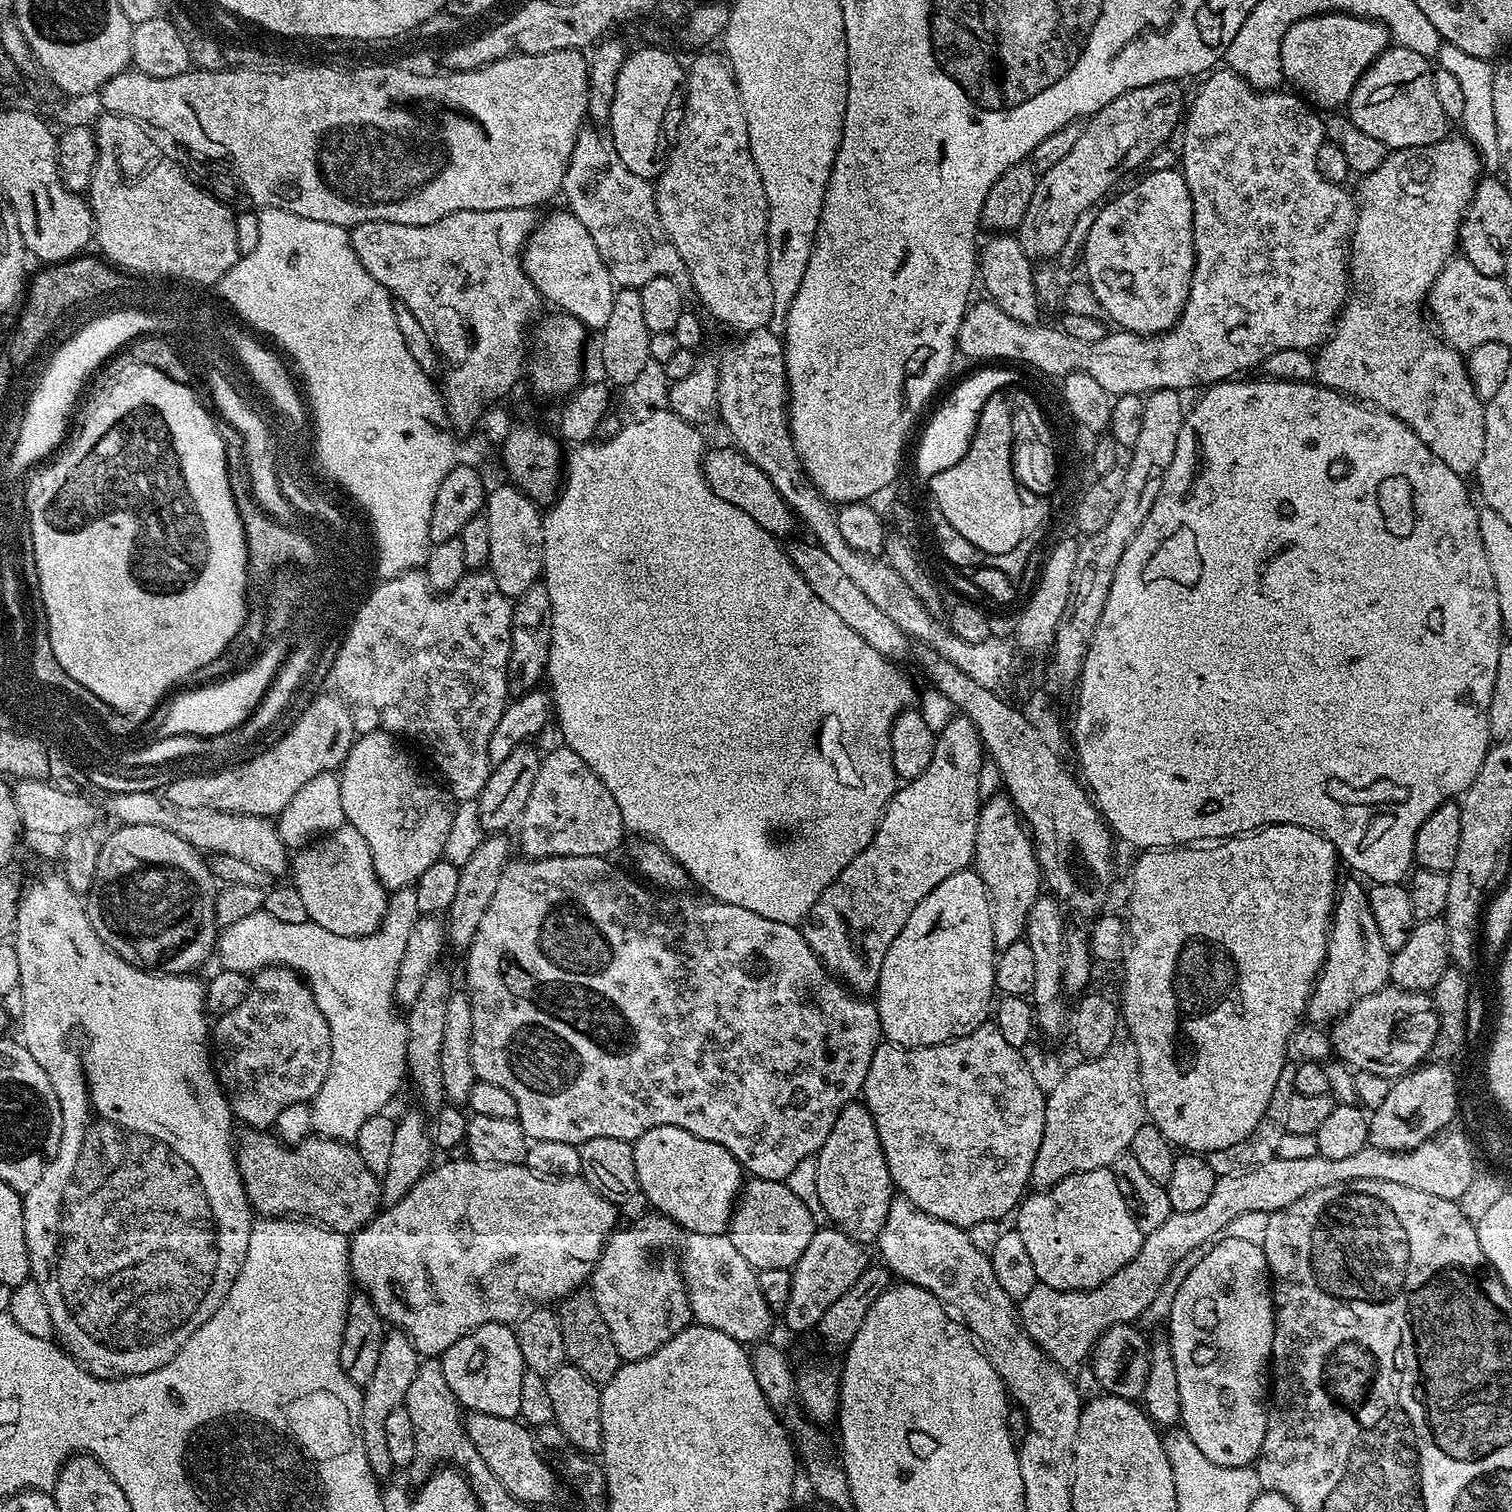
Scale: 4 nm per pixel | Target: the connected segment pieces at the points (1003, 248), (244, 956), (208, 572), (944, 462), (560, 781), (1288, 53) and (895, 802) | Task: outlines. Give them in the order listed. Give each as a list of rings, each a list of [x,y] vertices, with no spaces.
[[[992,234],[987,237],[989,240],[979,245],[978,248],[978,280],[986,291],[987,299],[993,304],[997,304],[1002,310],[1002,314],[1010,314],[1010,318],[1014,318],[1023,324],[1035,324],[1041,319],[1040,310],[1042,311],[1042,303],[1039,294],[1035,288],[1035,271],[1034,262],[1022,250],[1019,239],[1012,234]]]
[[[415,887],[397,888],[389,895],[388,909],[384,915],[383,922],[378,926],[378,930],[369,936],[343,936],[342,934],[334,934],[330,930],[325,930],[323,926],[318,926],[314,921],[308,919],[306,922],[282,922],[278,918],[270,918],[270,914],[266,914],[263,910],[252,913],[241,918],[233,925],[226,925],[219,933],[215,955],[220,955],[219,967],[223,970],[234,970],[235,972],[243,972],[245,974],[255,974],[261,968],[269,966],[283,966],[292,968],[295,972],[300,973],[304,977],[309,988],[312,989],[314,998],[318,1002],[318,1010],[322,1010],[322,1018],[326,1018],[326,1022],[330,1026],[330,1034],[332,1035],[332,1053],[330,1054],[330,1070],[326,1074],[326,1082],[322,1082],[322,1090],[318,1090],[318,1094],[310,1102],[312,1110],[312,1126],[319,1135],[329,1140],[342,1140],[345,1142],[355,1141],[358,1130],[362,1130],[362,1122],[366,1122],[366,1118],[381,1115],[385,1111],[384,1108],[392,1100],[392,1095],[400,1088],[400,1083],[405,1083],[406,1073],[408,1070],[408,1059],[406,1058],[406,1042],[408,1041],[408,1025],[396,1011],[398,1005],[396,1002],[396,979],[398,978],[398,966],[402,962],[402,954],[406,950],[406,941],[410,939],[410,933],[414,930],[414,922],[418,922],[418,918],[422,914],[418,910],[418,894]]]
[[[133,363],[110,373],[92,393],[87,393],[88,405],[79,409],[80,425],[77,428],[75,425],[67,433],[66,439],[48,462],[52,464],[45,463],[45,468],[41,467],[33,474],[33,480],[29,482],[32,507],[29,520],[34,558],[37,560],[42,615],[47,621],[48,640],[53,647],[51,659],[56,660],[58,666],[82,686],[90,686],[92,692],[100,691],[107,700],[114,701],[116,708],[130,710],[138,716],[144,710],[153,710],[151,700],[160,704],[175,684],[182,683],[199,668],[214,663],[227,648],[229,650],[240,629],[245,626],[250,611],[250,557],[248,540],[244,537],[244,523],[238,514],[228,479],[226,443],[216,429],[217,421],[213,413],[208,408],[198,411],[196,396],[187,383],[175,381],[152,365]]]
[[[988,366],[966,377],[948,396],[948,400],[934,411],[936,420],[932,422],[920,452],[920,462],[936,462],[936,471],[949,469],[955,462],[961,460],[962,455],[969,448],[969,442],[976,433],[978,414],[987,398],[998,391],[1007,389],[1007,385],[1014,381],[1015,374],[1006,366]]]
[[[557,746],[553,752],[544,752],[540,761],[540,769],[538,770],[538,778],[534,778],[534,787],[530,789],[530,798],[526,798],[526,806],[524,812],[518,821],[518,829],[520,828],[520,844],[518,840],[518,848],[520,848],[525,857],[535,858],[538,856],[603,856],[607,857],[608,852],[612,852],[626,837],[626,829],[624,819],[622,818],[622,810],[618,810],[618,802],[614,802],[614,794],[610,794],[610,790],[606,790],[606,782],[602,782],[602,778],[598,778],[598,774],[594,774],[594,770],[590,770],[590,766],[586,766],[586,762],[582,762],[582,758],[578,758],[578,754],[574,754],[574,750],[563,746]]]
[[[1324,12],[1321,16],[1311,16],[1310,18],[1302,18],[1298,22],[1294,22],[1294,26],[1290,26],[1290,30],[1286,30],[1286,38],[1282,38],[1280,43],[1280,57],[1282,58],[1282,74],[1285,81],[1290,85],[1313,109],[1321,110],[1320,108],[1332,108],[1328,110],[1340,110],[1345,107],[1350,98],[1350,94],[1354,90],[1356,83],[1362,78],[1362,74],[1367,68],[1369,68],[1374,61],[1376,61],[1381,54],[1388,51],[1390,47],[1390,37],[1388,35],[1388,29],[1383,24],[1377,22],[1377,20],[1367,20],[1361,16],[1351,16],[1345,12]]]
[[[956,714],[944,729],[936,732],[930,766],[889,795],[874,838],[832,883],[832,896],[836,900],[844,896],[844,908],[836,908],[836,912],[848,912],[848,936],[852,936],[852,944],[848,944],[848,979],[844,984],[852,980],[847,987],[856,984],[853,993],[875,993],[872,980],[878,982],[882,958],[890,950],[890,942],[898,938],[902,926],[906,926],[906,918],[910,918],[914,906],[938,882],[973,863],[982,803],[982,760],[980,735],[974,722],[966,715]]]

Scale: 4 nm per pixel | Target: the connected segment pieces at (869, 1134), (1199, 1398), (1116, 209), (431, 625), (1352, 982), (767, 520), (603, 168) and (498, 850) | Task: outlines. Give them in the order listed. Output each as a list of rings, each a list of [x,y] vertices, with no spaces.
[[[863,1103],[845,1105],[814,1159],[818,1202],[822,1202],[824,1216],[862,1245],[871,1245],[871,1240],[872,1243],[879,1241],[886,1214],[890,1214],[894,1189],[874,1118]]]
[[[1227,1235],[1217,1239],[1205,1251],[1202,1262],[1198,1262],[1198,1266],[1186,1274],[1182,1286],[1178,1286],[1178,1294],[1174,1294],[1174,1302],[1167,1309],[1166,1316],[1166,1339],[1172,1345],[1174,1370],[1178,1370],[1182,1431],[1194,1442],[1194,1446],[1198,1446],[1198,1450],[1202,1450],[1202,1454],[1206,1454],[1206,1458],[1210,1458],[1210,1462],[1231,1468],[1249,1467],[1260,1455],[1262,1438],[1266,1438],[1272,1343],[1276,1329],[1268,1263],[1263,1247]]]
[[[1171,168],[1148,172],[1133,188],[1126,189],[1121,196],[1115,196],[1099,209],[1094,226],[1086,237],[1082,257],[1082,268],[1088,271],[1086,283],[1094,290],[1094,294],[1098,294],[1103,315],[1109,321],[1112,319],[1117,329],[1136,332],[1140,336],[1158,336],[1161,332],[1171,330],[1178,322],[1186,306],[1192,281],[1196,255],[1194,206],[1190,190],[1183,172]]]
[[[488,570],[465,571],[464,577],[449,592],[443,594],[437,594],[432,590],[428,585],[428,577],[424,575],[423,571],[403,572],[400,576],[392,577],[389,581],[375,585],[369,591],[364,609],[355,612],[347,625],[340,642],[340,649],[337,651],[336,659],[330,669],[331,679],[336,679],[337,689],[335,688],[335,691],[348,705],[357,733],[391,732],[397,738],[409,736],[410,739],[417,740],[432,755],[432,760],[436,763],[437,770],[440,771],[439,779],[443,781],[447,791],[457,801],[476,800],[486,786],[494,767],[488,754],[490,734],[494,734],[494,726],[498,726],[498,718],[502,718],[504,709],[510,703],[508,663],[512,645],[512,606],[513,601],[506,594],[502,594],[502,590],[498,590],[498,582],[494,582],[491,571]]]
[[[1348,880],[1345,884],[1343,881],[1338,888],[1332,923],[1328,929],[1326,958],[1308,996],[1306,1020],[1309,1025],[1331,1025],[1339,1016],[1346,1014],[1354,1002],[1366,998],[1366,994],[1382,990],[1389,983],[1392,958],[1382,942],[1382,934],[1378,934],[1374,914],[1370,914],[1365,885],[1356,880]]]
[[[709,447],[704,453],[702,467],[710,490],[714,490],[714,494],[718,494],[722,502],[730,502],[730,506],[738,506],[746,514],[750,514],[750,518],[754,518],[754,522],[758,522],[758,526],[765,528],[770,535],[784,538],[791,530],[792,522],[794,523],[792,509],[778,494],[774,482],[770,482],[765,472],[758,470],[758,466],[754,466],[754,462],[750,462],[750,458],[743,456],[735,447],[727,447]]]
[[[592,126],[585,127],[574,142],[562,189],[562,200],[564,196],[565,202],[568,203],[565,204],[567,211],[573,212],[578,222],[586,226],[590,238],[594,238],[594,246],[598,246],[598,254],[602,254],[602,262],[606,262],[606,270],[613,285],[640,289],[646,286],[646,282],[654,282],[654,278],[665,276],[674,281],[681,290],[687,289],[690,284],[688,271],[678,250],[674,250],[674,246],[668,241],[668,235],[658,218],[653,181],[643,180],[638,174],[630,174],[630,170],[626,170],[625,164],[622,163],[622,158],[618,158],[618,150],[614,150],[611,139],[600,132],[603,131]]]
[[[504,834],[485,835],[482,846],[478,846],[473,856],[460,865],[458,890],[446,913],[446,944],[449,949],[467,950],[471,946],[474,934],[478,930],[478,922],[482,922],[482,914],[486,914],[486,906],[490,906],[490,901],[498,890],[502,870],[506,870],[508,861],[514,856],[513,841],[511,844],[506,837]]]

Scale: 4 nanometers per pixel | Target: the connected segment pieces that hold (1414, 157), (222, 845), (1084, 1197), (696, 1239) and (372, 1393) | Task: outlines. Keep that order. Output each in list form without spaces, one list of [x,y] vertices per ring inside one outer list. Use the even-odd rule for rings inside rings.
[[[1452,134],[1425,148],[1389,151],[1382,166],[1361,179],[1364,181],[1360,184],[1360,196],[1358,192],[1348,258],[1351,292],[1328,339],[1314,356],[1315,379],[1325,388],[1333,388],[1343,396],[1394,414],[1394,418],[1406,422],[1450,470],[1465,478],[1471,477],[1478,462],[1482,462],[1482,450],[1486,446],[1485,401],[1474,390],[1465,357],[1443,343],[1430,327],[1426,305],[1428,292],[1438,274],[1457,251],[1464,211],[1482,179],[1480,168],[1482,161],[1476,147],[1463,135]]]
[[[159,791],[110,792],[103,799],[105,810],[114,819],[120,820],[116,822],[121,825],[162,826],[193,844],[201,853],[242,858],[250,862],[250,866],[258,866],[274,878],[283,877],[280,875],[289,871],[290,852],[284,849],[285,837],[267,816],[243,816],[238,812],[219,812],[213,808],[182,810],[168,803]]]
[[[1111,1168],[1075,1172],[1059,1180],[1053,1188],[1036,1190],[1031,1194],[1025,1195],[1015,1209],[1014,1230],[1030,1253],[1034,1274],[1039,1283],[1054,1290],[1085,1292],[1087,1288],[1098,1286],[1106,1282],[1106,1278],[1118,1274],[1118,1270],[1122,1270],[1122,1266],[1126,1266],[1130,1258],[1138,1254],[1145,1233],[1138,1230],[1138,1222],[1134,1222],[1134,1214],[1130,1214],[1126,1198],[1122,1198],[1118,1191],[1118,1182],[1114,1182]]]
[[[689,1232],[683,1237],[678,1255],[680,1273],[684,1275],[684,1285],[688,1291],[688,1301],[692,1307],[692,1319],[695,1323],[714,1330],[722,1330],[722,1334],[730,1334],[730,1338],[745,1346],[755,1345],[767,1337],[764,1335],[772,1328],[774,1313],[766,1306],[766,1298],[762,1298],[762,1290],[758,1290],[757,1269],[752,1268],[750,1262],[742,1258],[742,1254],[738,1254],[734,1242],[730,1242],[728,1235],[722,1232],[718,1234]]]
[[[392,1330],[385,1335],[382,1342],[382,1354],[378,1358],[378,1366],[374,1370],[374,1378],[362,1388],[362,1406],[360,1407],[360,1429],[362,1442],[366,1446],[366,1458],[370,1462],[370,1470],[378,1478],[384,1478],[394,1472],[390,1462],[390,1453],[386,1447],[386,1417],[404,1403],[406,1390],[410,1390],[410,1382],[414,1382],[414,1374],[420,1368],[422,1357],[412,1344],[412,1339],[402,1330]]]

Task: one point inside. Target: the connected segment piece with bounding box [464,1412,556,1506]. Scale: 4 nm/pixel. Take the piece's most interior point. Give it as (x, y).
(510, 1448)

